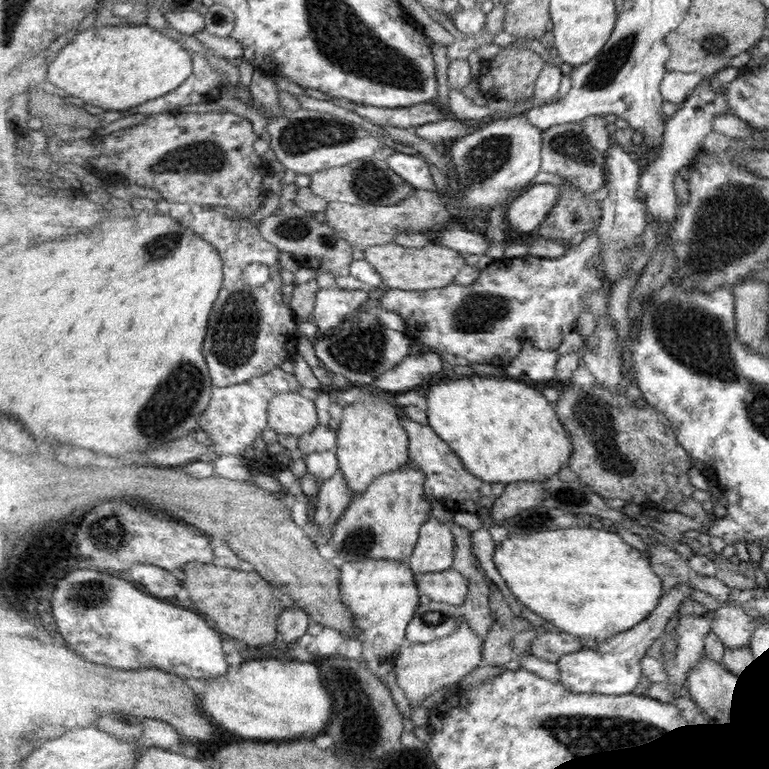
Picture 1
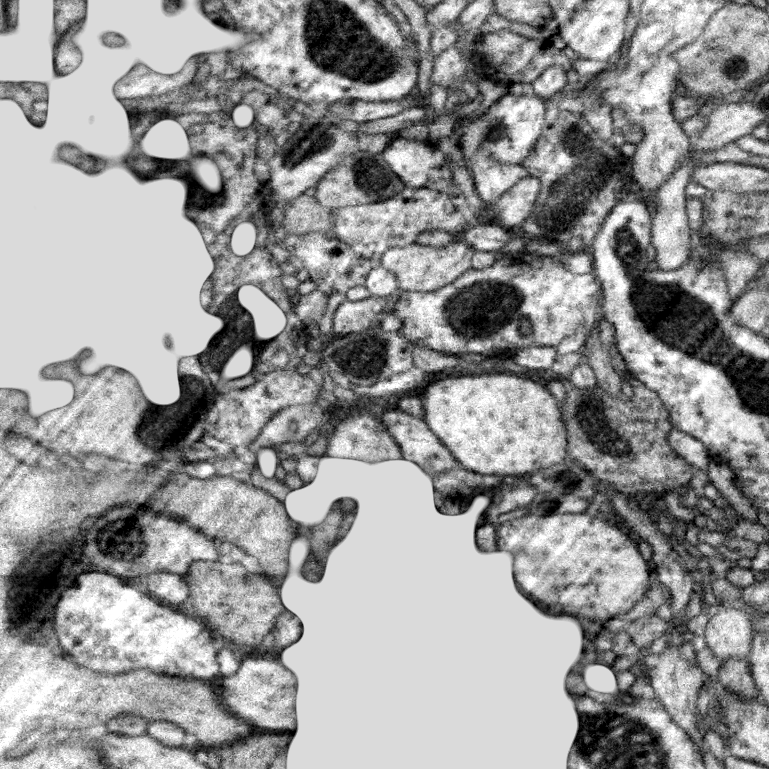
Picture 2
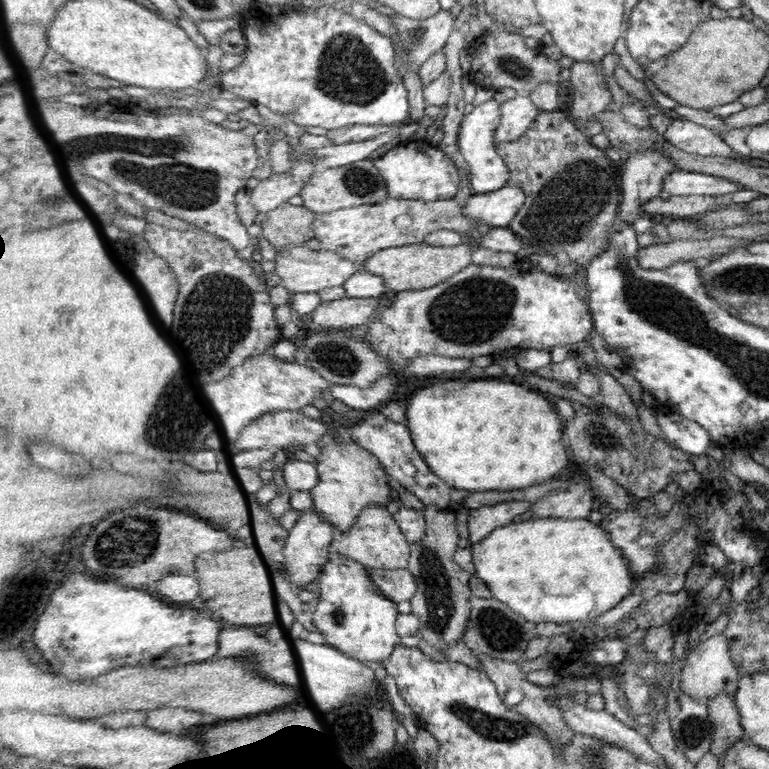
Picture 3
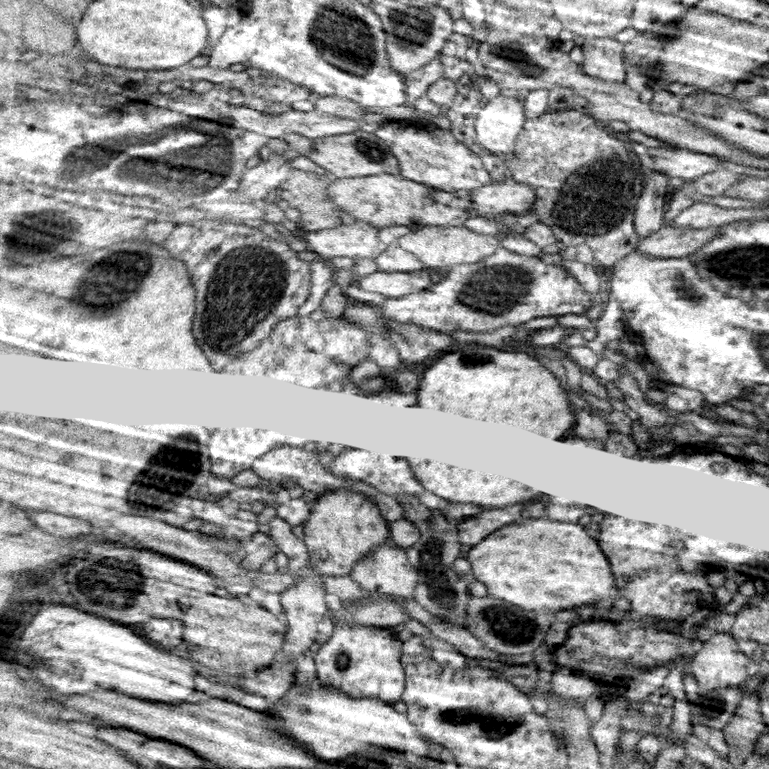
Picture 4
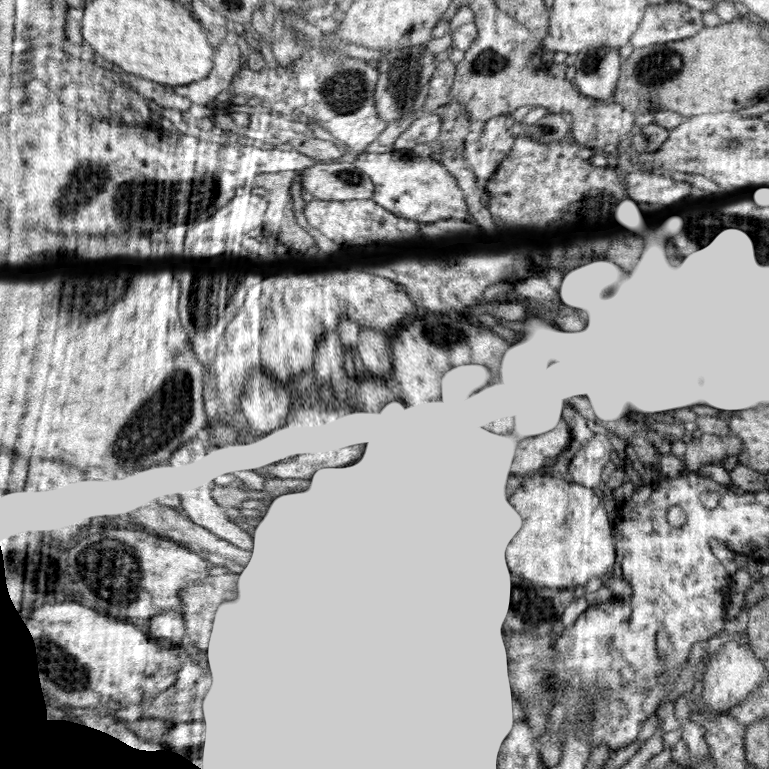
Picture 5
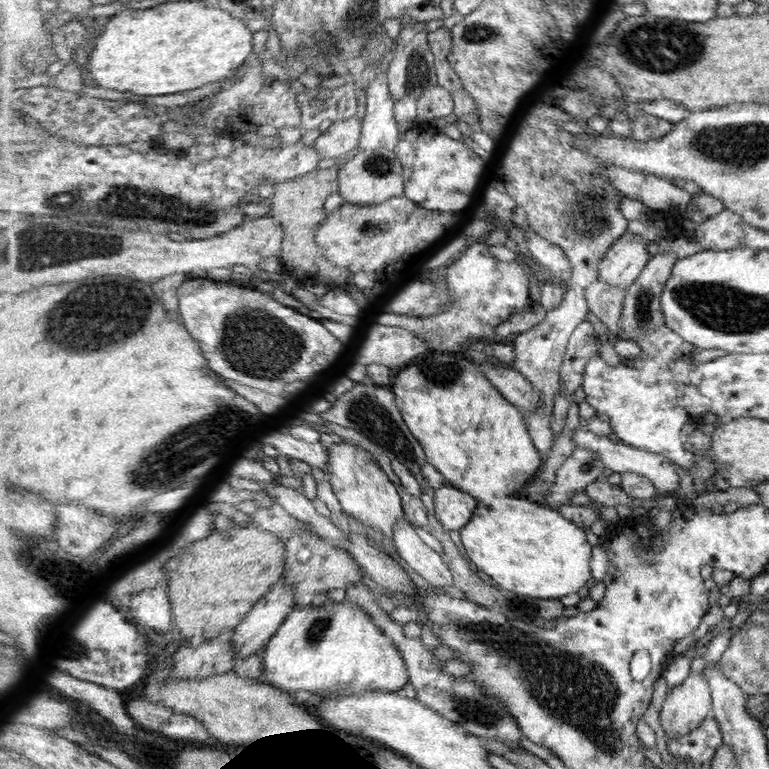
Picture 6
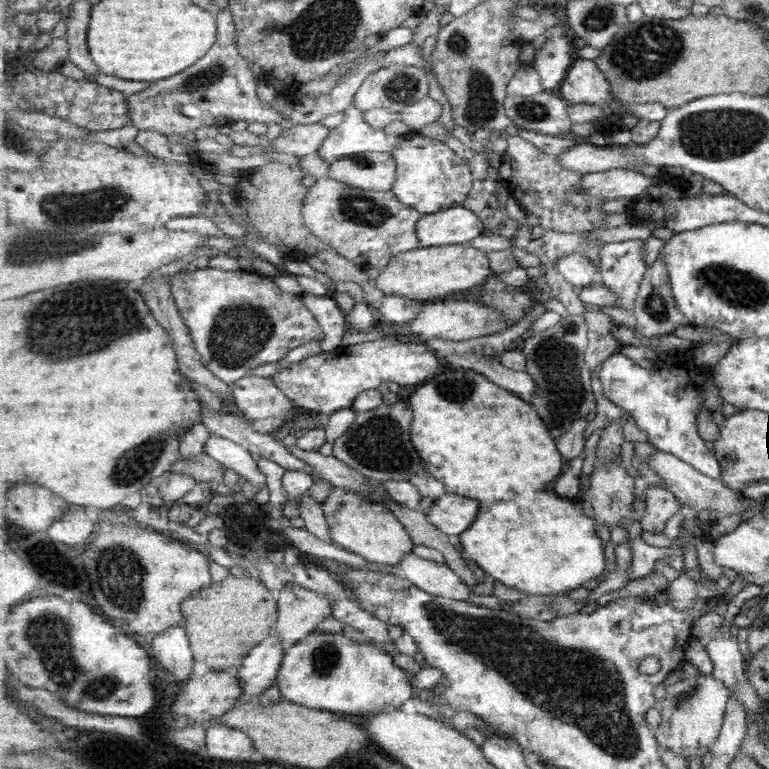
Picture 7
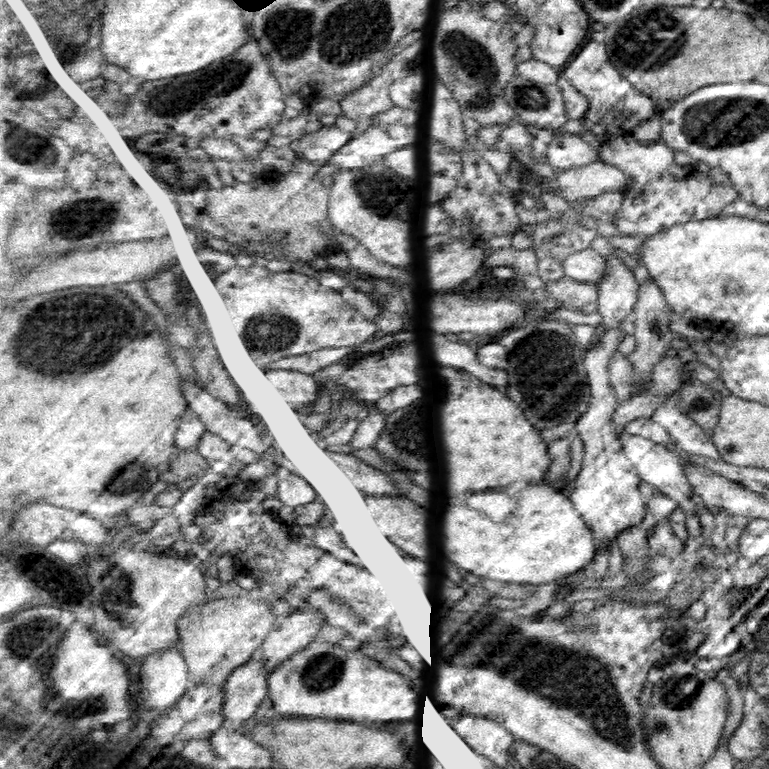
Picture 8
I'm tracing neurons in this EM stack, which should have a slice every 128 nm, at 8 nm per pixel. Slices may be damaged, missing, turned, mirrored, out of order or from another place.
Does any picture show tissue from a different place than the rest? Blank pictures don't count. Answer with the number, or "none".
none

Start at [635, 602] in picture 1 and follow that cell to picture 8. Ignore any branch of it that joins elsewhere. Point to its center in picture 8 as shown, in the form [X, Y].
[546, 541]

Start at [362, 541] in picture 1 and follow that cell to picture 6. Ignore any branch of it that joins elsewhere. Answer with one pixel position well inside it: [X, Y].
[411, 545]

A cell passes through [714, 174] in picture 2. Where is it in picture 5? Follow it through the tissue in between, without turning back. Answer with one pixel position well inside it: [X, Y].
[649, 187]

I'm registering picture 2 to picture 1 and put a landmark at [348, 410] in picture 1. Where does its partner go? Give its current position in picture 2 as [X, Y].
[348, 412]

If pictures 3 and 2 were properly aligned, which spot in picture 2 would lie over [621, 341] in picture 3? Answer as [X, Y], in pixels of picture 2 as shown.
[627, 345]

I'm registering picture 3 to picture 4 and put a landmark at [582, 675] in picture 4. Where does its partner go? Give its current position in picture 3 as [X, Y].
[565, 688]

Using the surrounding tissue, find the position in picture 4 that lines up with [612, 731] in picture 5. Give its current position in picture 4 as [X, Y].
[594, 730]

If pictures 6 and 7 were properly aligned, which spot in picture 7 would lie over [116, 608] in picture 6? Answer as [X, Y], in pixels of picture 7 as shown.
[143, 634]

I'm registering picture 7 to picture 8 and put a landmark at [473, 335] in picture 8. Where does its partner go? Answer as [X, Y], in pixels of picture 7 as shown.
[490, 341]

